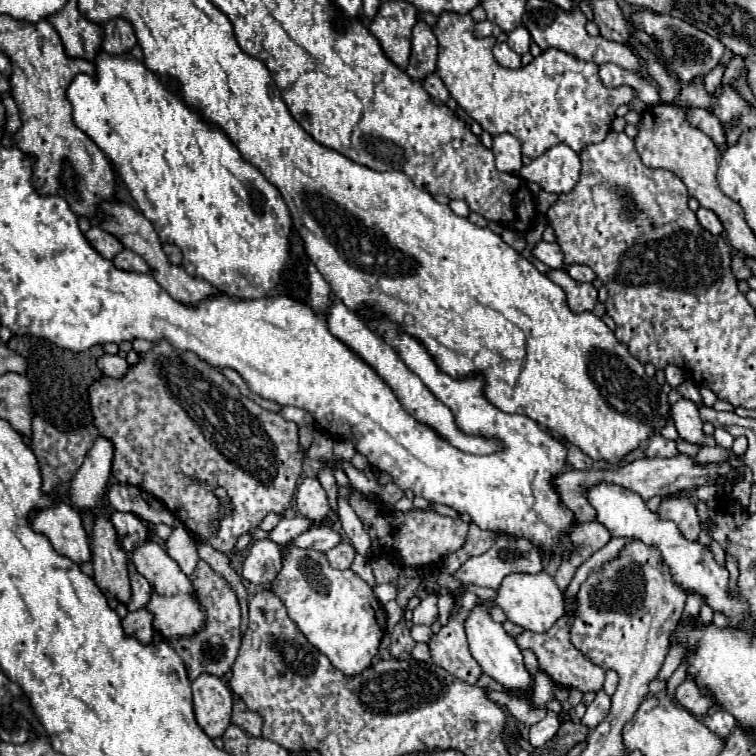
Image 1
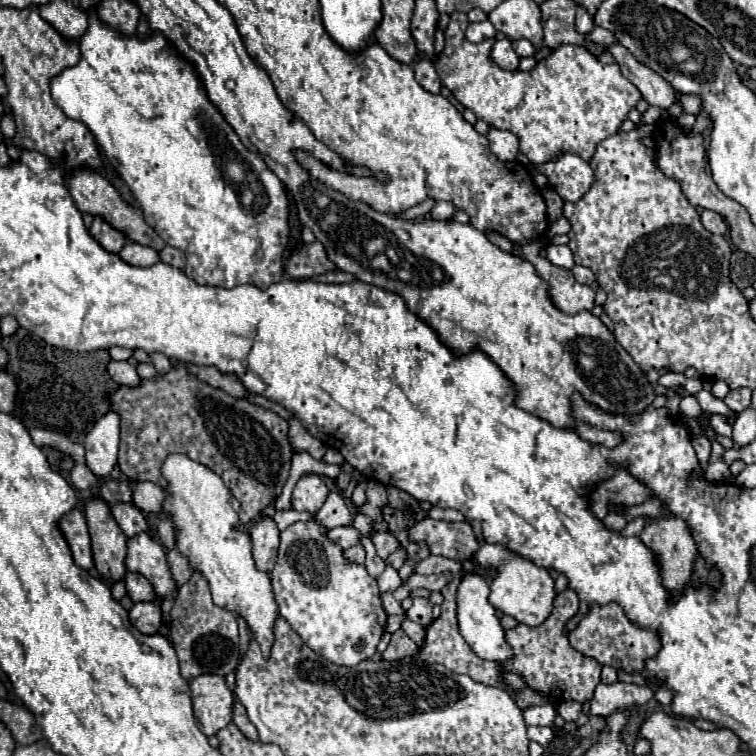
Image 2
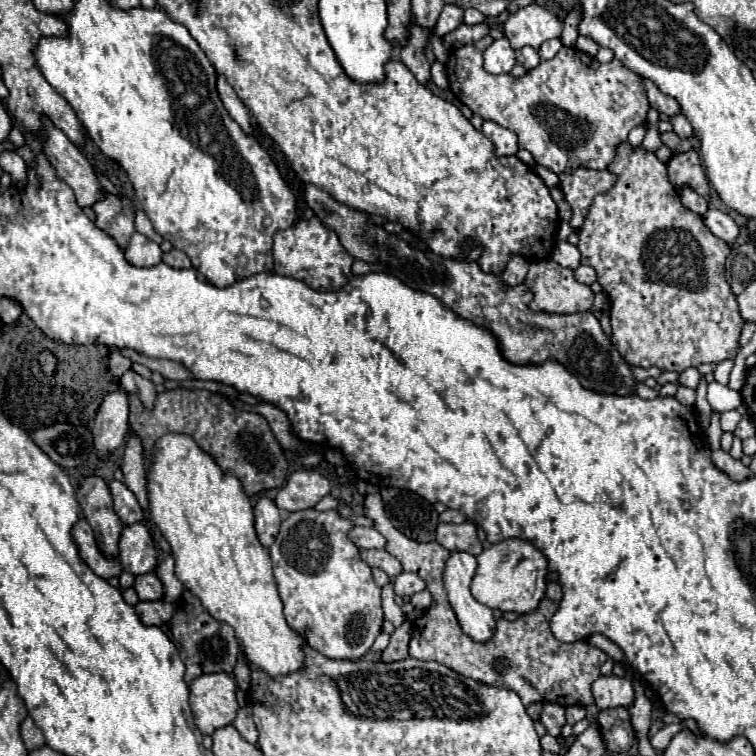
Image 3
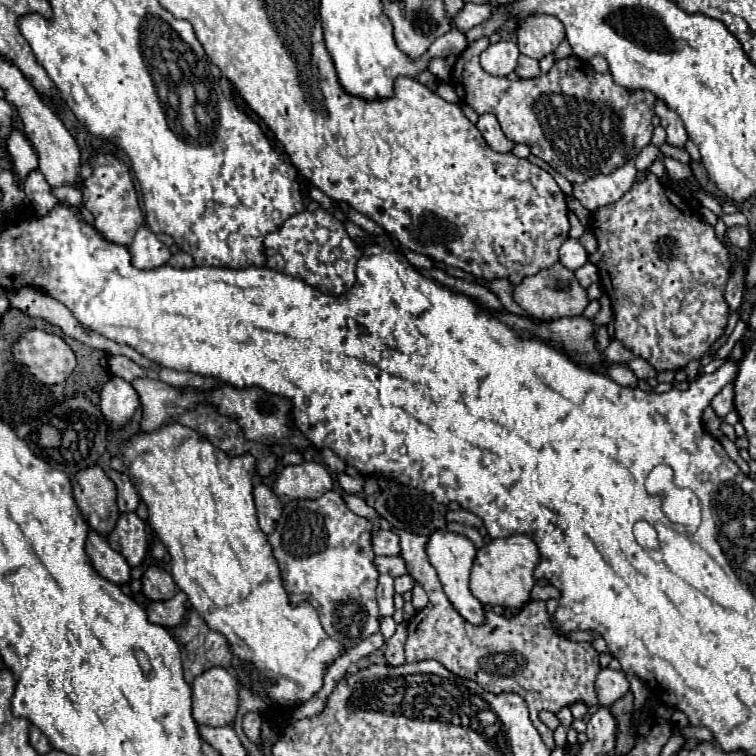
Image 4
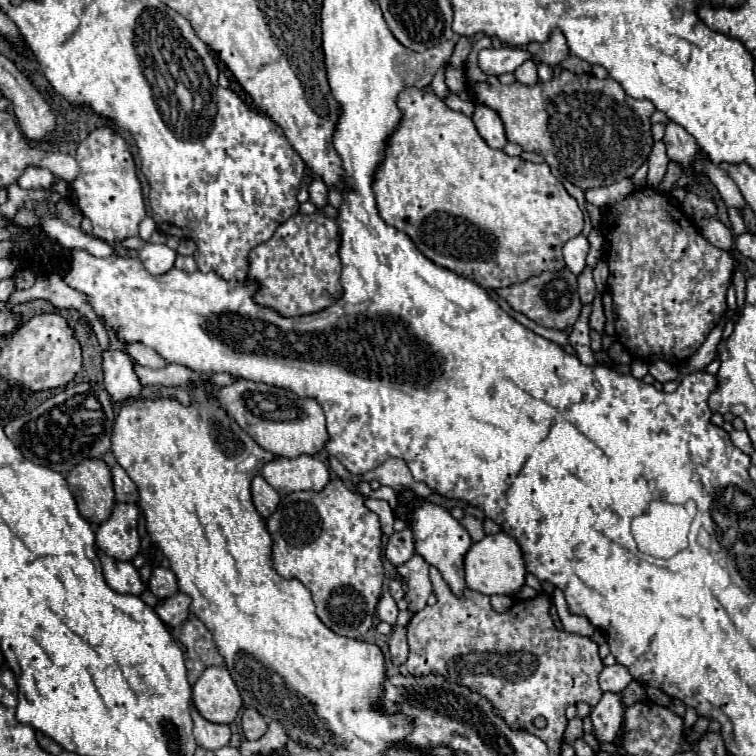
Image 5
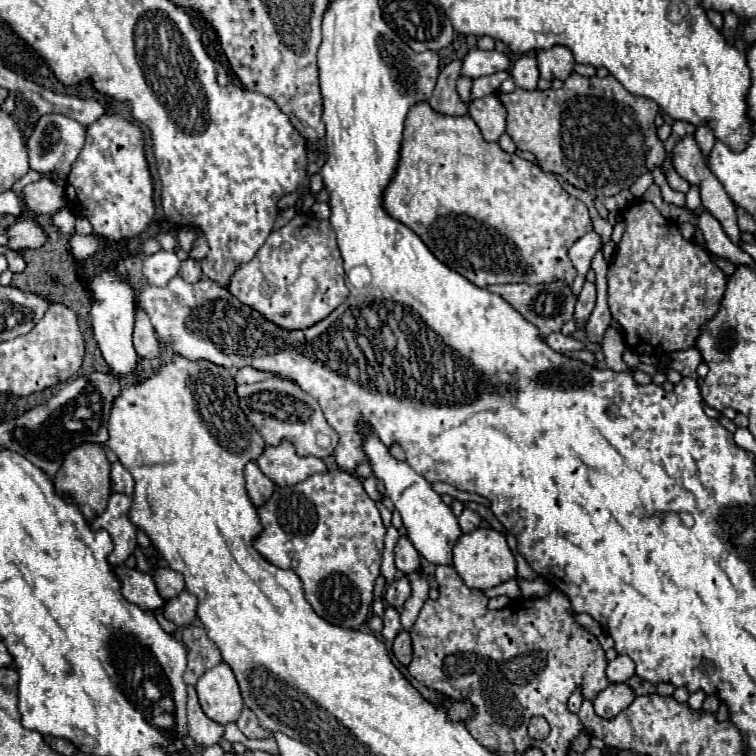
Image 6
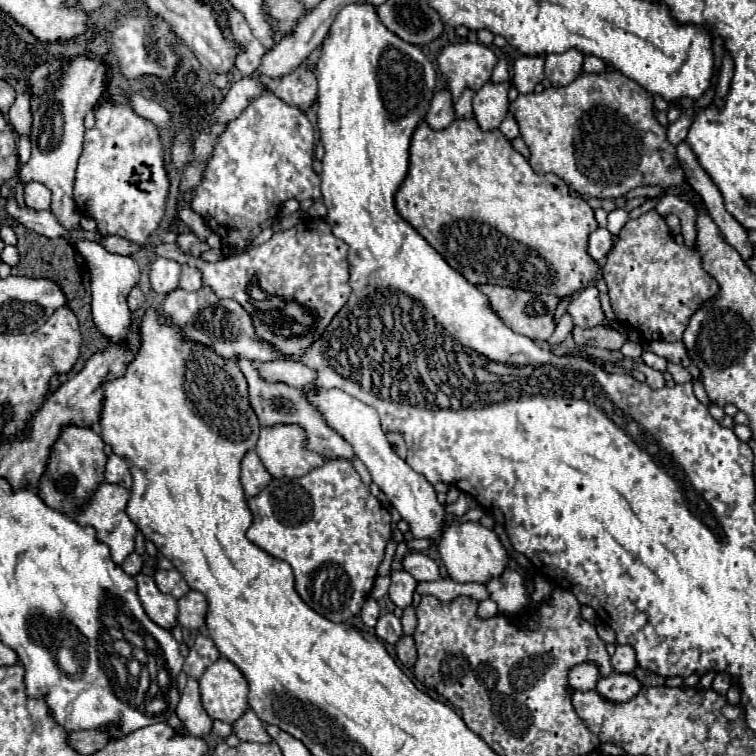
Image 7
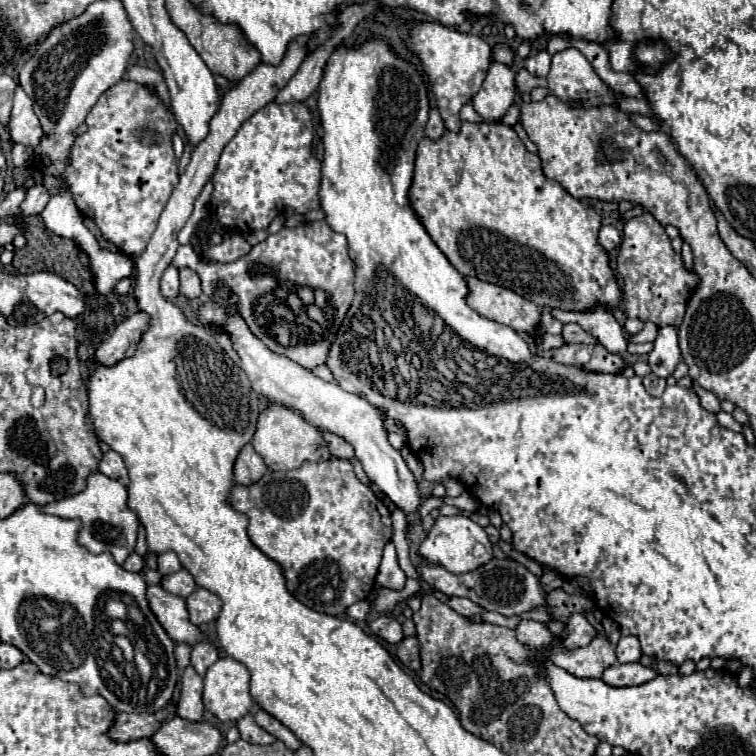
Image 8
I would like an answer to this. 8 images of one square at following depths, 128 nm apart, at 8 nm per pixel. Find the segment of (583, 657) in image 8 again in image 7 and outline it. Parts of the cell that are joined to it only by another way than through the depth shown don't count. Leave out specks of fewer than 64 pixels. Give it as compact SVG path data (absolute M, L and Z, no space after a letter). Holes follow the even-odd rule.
M594 664L574 666L574 670L570 670L570 674L568 674L568 682L576 692L594 690L598 678L600 678L600 674L598 674L598 668Z

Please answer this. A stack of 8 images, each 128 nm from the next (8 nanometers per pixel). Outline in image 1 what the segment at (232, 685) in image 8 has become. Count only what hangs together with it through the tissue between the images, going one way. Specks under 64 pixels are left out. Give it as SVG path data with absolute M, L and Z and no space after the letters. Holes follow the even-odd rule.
M200 674L192 682L194 716L198 726L210 738L218 738L232 724L232 690L230 686L212 674Z

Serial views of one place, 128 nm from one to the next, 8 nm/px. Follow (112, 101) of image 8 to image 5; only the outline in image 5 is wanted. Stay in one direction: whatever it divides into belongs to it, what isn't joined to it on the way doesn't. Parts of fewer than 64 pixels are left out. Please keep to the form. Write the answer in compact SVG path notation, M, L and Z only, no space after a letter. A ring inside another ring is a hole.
M98 128L98 130L90 132L84 142L80 142L78 152L76 152L76 160L80 164L82 174L78 176L78 182L70 184L72 186L72 200L78 204L82 214L90 218L90 222L94 226L94 236L104 240L104 242L122 242L126 238L136 236L138 234L138 224L146 216L146 206L144 206L140 182L136 178L136 166L134 166L132 154L128 150L124 138L118 136L110 128Z

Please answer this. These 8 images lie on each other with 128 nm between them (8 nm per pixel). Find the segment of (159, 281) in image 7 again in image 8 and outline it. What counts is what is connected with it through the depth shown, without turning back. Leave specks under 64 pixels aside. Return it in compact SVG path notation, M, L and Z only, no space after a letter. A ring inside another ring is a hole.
M168 266L160 278L160 290L162 290L162 296L164 298L174 298L178 296L178 268L174 266Z

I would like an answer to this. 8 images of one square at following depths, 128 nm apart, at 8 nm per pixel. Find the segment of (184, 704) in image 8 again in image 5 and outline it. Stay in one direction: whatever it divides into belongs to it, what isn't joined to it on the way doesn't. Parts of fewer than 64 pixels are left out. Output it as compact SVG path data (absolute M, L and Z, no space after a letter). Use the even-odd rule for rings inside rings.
M192 706L192 720L194 720L194 738L196 738L198 746L202 746L202 748L228 746L228 742L232 738L230 726L208 722L206 718L202 718L198 714L198 710L194 706Z

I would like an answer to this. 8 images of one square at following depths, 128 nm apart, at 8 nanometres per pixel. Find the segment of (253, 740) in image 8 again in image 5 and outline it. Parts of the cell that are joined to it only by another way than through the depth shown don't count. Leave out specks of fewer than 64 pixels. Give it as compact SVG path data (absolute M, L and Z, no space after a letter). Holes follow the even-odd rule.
M246 708L244 716L242 716L242 728L248 740L258 740L264 732L266 732L266 722L264 718L258 714L258 710L254 708Z

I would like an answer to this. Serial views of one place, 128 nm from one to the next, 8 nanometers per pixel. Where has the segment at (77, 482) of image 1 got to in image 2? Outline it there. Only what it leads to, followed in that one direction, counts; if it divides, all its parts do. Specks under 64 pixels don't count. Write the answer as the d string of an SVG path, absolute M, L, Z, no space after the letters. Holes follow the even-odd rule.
M108 412L96 422L96 426L84 438L86 466L92 470L92 474L106 476L112 472L116 464L118 440L120 440L120 418L118 414Z

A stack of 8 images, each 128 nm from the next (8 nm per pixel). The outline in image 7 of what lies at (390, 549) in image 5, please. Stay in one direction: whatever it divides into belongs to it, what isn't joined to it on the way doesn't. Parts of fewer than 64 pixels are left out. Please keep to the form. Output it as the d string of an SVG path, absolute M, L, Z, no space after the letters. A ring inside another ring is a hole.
M408 552L402 560L404 564L404 570L408 574L412 574L418 582L424 582L424 580L440 580L440 570L436 566L436 562L420 552Z

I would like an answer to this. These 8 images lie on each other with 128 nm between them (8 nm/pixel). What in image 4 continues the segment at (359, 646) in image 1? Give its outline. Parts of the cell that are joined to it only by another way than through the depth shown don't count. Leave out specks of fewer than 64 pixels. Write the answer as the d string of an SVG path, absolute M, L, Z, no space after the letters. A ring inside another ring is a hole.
M330 490L318 500L294 500L286 504L276 530L268 536L290 604L298 606L300 602L310 602L320 616L322 628L346 650L354 648L380 630L380 612L376 600L378 570L372 564L374 552L370 546L370 532L372 524L366 518L350 512L340 494Z

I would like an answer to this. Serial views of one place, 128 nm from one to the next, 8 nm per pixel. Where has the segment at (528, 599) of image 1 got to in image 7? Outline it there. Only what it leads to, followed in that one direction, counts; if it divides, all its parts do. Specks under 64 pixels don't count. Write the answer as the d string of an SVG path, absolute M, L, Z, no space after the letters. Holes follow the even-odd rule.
M478 522L450 524L446 528L442 540L438 542L438 552L440 552L440 558L442 558L450 578L460 584L464 584L464 582L486 584L492 578L502 576L502 572L508 568L508 552L504 550L496 532L484 528Z

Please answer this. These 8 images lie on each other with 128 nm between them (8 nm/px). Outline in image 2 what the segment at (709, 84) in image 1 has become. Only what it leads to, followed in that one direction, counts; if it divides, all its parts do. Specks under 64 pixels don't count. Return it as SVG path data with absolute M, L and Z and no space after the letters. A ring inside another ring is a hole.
M681 95L679 100L682 102L684 112L695 116L700 113L701 98L698 95Z

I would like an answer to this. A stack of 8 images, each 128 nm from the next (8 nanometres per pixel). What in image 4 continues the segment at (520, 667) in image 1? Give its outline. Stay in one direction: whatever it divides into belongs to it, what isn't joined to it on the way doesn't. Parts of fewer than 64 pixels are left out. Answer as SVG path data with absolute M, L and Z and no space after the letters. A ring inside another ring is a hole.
M438 530L438 534L432 534L430 540L428 540L428 546L426 546L426 552L428 552L428 558L430 558L430 564L436 568L438 572L438 578L444 586L444 592L448 596L448 600L452 602L452 606L458 610L458 614L468 620L470 624L474 626L482 626L484 620L486 620L486 610L484 606L472 596L472 592L468 590L468 578L470 578L470 570L472 570L472 564L476 560L476 548L474 544L466 538L466 536L460 536L460 534L450 534L450 532L444 532L444 530Z

